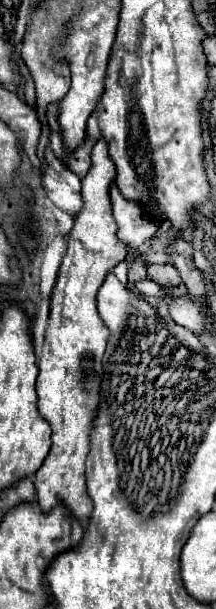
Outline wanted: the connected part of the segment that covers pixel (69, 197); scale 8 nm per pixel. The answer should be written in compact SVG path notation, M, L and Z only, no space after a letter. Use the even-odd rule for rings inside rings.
M51 148L45 150L45 158L47 158L47 170L41 174L45 192L59 210L75 218L83 208L81 180L73 176L73 172L69 172L69 168L65 168L65 164L61 164L61 160L53 156Z

